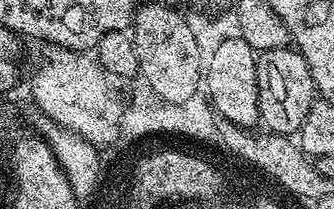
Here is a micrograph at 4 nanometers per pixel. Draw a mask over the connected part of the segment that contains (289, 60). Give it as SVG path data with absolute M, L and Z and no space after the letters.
M291 45L273 50L263 51L256 60L256 75L258 76L258 104L260 105L260 122L271 133L292 136L299 131L300 125L306 120L306 114L318 100L314 76L310 76L310 68L300 51Z

